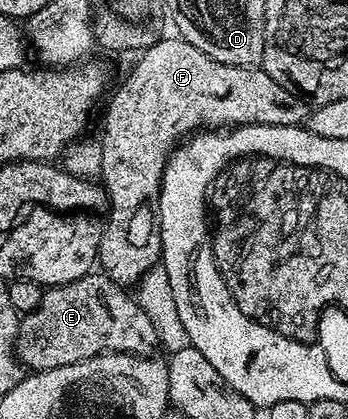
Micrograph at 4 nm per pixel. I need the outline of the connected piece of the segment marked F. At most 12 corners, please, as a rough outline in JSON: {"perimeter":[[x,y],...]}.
{"perimeter":[[153,41],[108,106],[98,266],[161,261],[160,185],[205,128],[299,126],[263,68]]}

